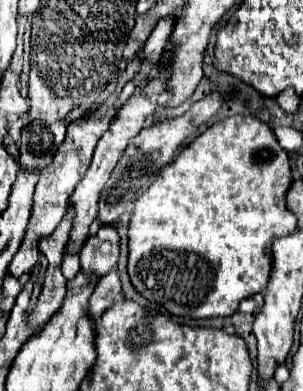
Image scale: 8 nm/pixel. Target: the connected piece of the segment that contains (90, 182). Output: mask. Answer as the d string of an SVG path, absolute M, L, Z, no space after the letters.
M152 79L152 81L148 81L148 83L144 85L144 89L142 89L142 95L140 95L140 97L134 95L132 99L128 99L128 103L116 113L114 121L110 123L110 129L108 129L108 131L102 135L102 139L98 141L96 151L94 151L92 165L90 165L90 169L86 171L86 175L82 177L82 181L78 183L78 187L74 189L74 193L72 193L72 197L70 197L70 205L74 207L74 213L76 213L76 215L74 215L74 225L72 225L72 229L70 229L70 241L68 241L68 245L66 245L66 253L78 253L80 247L82 247L82 245L86 243L86 239L90 237L90 235L88 235L88 229L90 229L90 223L96 219L96 213L98 213L98 197L100 197L100 191L102 191L102 187L106 185L106 181L110 179L110 173L112 173L114 165L118 163L118 159L122 157L126 145L144 129L146 121L154 115L154 111L156 111L156 107L158 107L158 97L162 95L164 85L166 85L164 79Z

